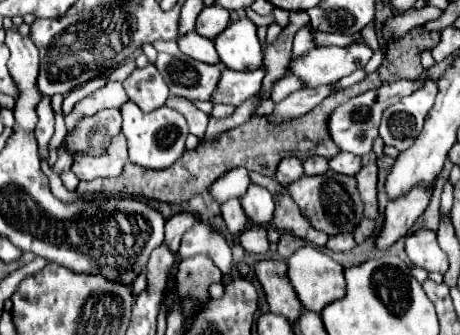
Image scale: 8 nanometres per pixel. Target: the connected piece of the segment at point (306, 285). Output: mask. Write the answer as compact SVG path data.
M310 244L300 246L288 258L288 278L292 282L292 288L296 290L296 296L302 302L302 306L310 312L316 312L316 314L320 314L320 310L324 306L328 306L330 302L334 302L336 298L342 298L346 294L344 268L338 262L334 262L328 254L320 252L318 248L314 248Z

